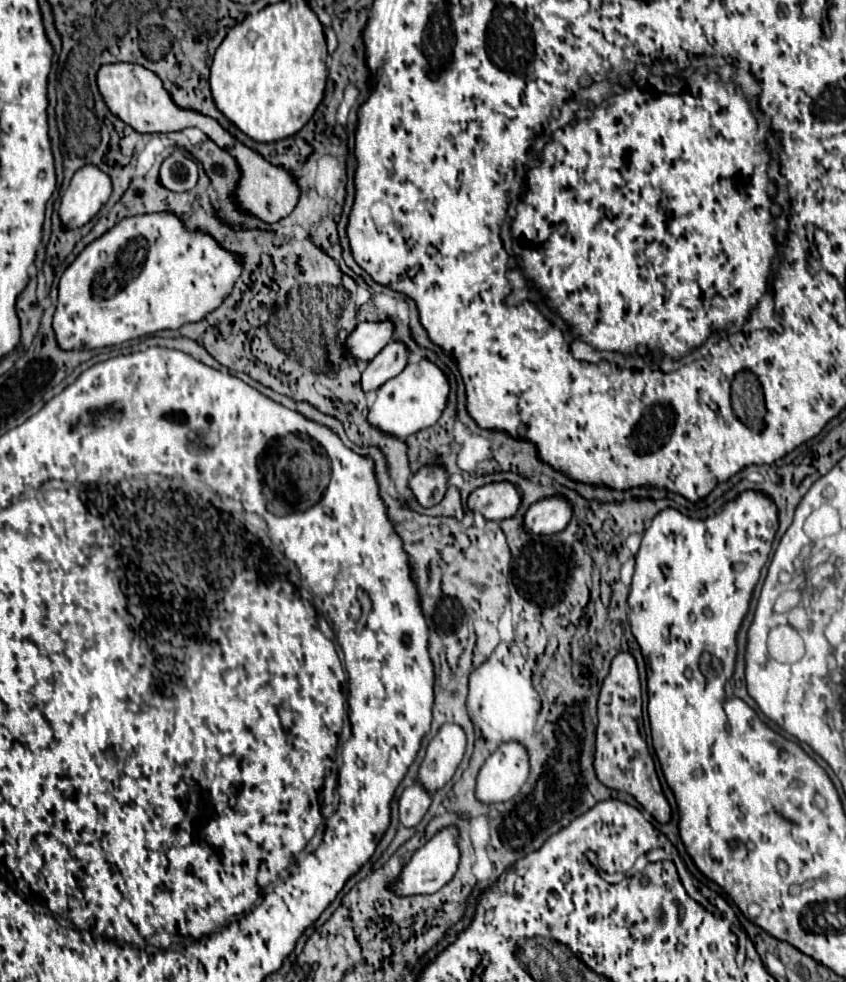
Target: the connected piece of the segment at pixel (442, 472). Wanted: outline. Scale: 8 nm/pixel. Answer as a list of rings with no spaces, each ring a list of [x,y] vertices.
[[[443,464],[423,466],[411,476],[409,486],[421,506],[433,506],[443,500],[447,492],[447,480],[449,480],[449,474]]]

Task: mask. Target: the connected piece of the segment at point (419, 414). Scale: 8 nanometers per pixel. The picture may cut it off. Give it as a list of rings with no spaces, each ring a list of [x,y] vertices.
[[[423,358],[417,364],[407,364],[399,376],[387,380],[387,384],[383,384],[377,390],[377,396],[369,408],[369,420],[371,424],[389,434],[407,438],[417,430],[433,426],[439,420],[441,412],[445,410],[447,398],[449,398],[449,378],[437,364]]]

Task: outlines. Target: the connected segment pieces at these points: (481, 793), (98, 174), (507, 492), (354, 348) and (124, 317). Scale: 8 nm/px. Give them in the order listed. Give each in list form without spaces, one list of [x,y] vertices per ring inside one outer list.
[[[521,742],[501,744],[477,776],[477,798],[485,804],[513,798],[529,778],[529,750]]]
[[[85,164],[75,172],[67,192],[61,198],[59,216],[65,228],[87,224],[113,192],[111,178],[95,164]]]
[[[491,482],[469,496],[469,508],[481,512],[487,520],[505,520],[515,516],[521,506],[521,492],[511,482]]]
[[[389,318],[379,322],[361,320],[353,334],[347,338],[347,348],[359,362],[369,362],[379,350],[383,350],[391,342],[393,334],[395,324]]]
[[[153,212],[153,214],[139,214],[139,216],[129,216],[123,218],[121,222],[117,222],[111,230],[107,230],[103,236],[99,236],[97,240],[93,240],[89,246],[85,246],[85,250],[75,258],[75,262],[63,272],[61,280],[59,280],[59,304],[53,316],[53,330],[57,336],[57,342],[63,350],[79,350],[79,348],[103,348],[103,346],[113,346],[113,344],[121,344],[133,338],[141,338],[141,336],[149,336],[161,330],[177,330],[187,322],[199,322],[203,320],[205,314],[213,312],[215,308],[219,308],[223,304],[223,300],[231,294],[233,284],[237,282],[237,278],[243,272],[243,256],[225,250],[211,234],[205,234],[201,230],[191,230],[179,216],[175,216],[173,212]]]

